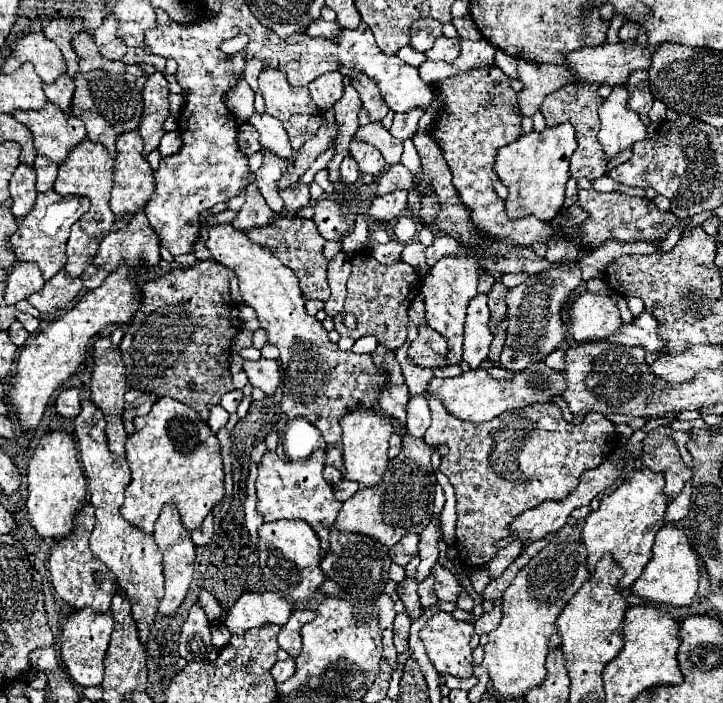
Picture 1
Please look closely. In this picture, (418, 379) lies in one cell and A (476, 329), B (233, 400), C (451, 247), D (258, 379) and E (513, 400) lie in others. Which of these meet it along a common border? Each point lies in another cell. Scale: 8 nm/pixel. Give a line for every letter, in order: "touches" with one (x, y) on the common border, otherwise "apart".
A: apart
B: apart
C: apart
D: apart
E: touches (426, 385)

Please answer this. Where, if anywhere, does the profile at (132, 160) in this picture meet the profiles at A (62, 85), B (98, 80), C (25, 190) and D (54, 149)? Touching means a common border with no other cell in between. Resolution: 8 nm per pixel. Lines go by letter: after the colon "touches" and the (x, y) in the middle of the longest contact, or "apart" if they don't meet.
A: apart
B: touches (116, 138)
C: apart
D: apart

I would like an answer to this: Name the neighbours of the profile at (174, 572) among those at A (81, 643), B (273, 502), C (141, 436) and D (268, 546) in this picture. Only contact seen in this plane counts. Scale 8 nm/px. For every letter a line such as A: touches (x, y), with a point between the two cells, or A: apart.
A: apart
B: apart
C: touches (178, 513)
D: apart

